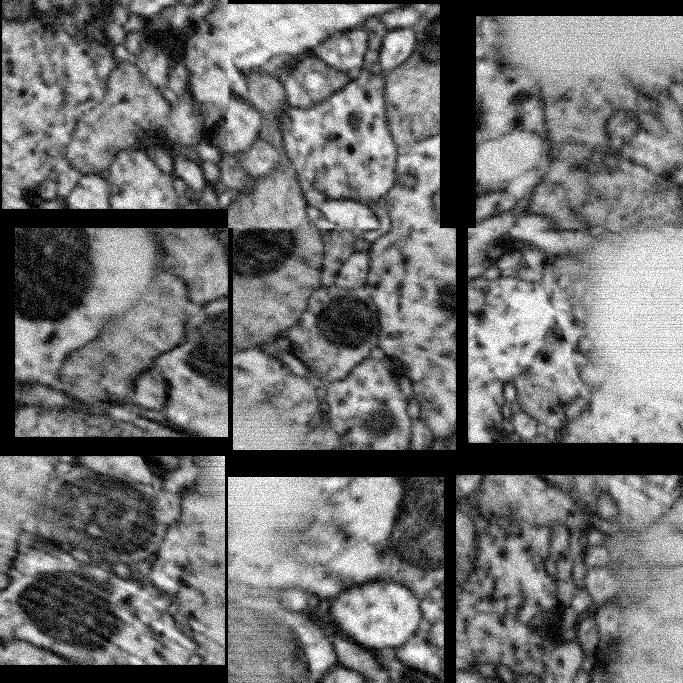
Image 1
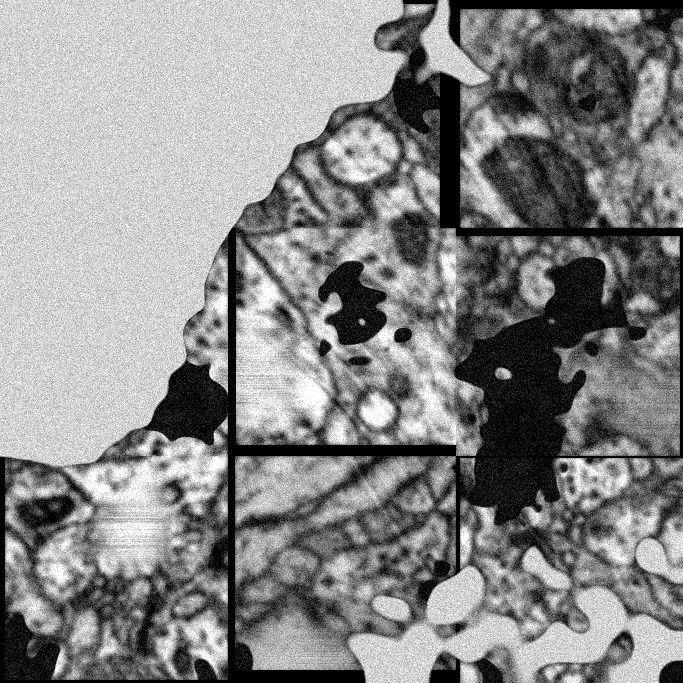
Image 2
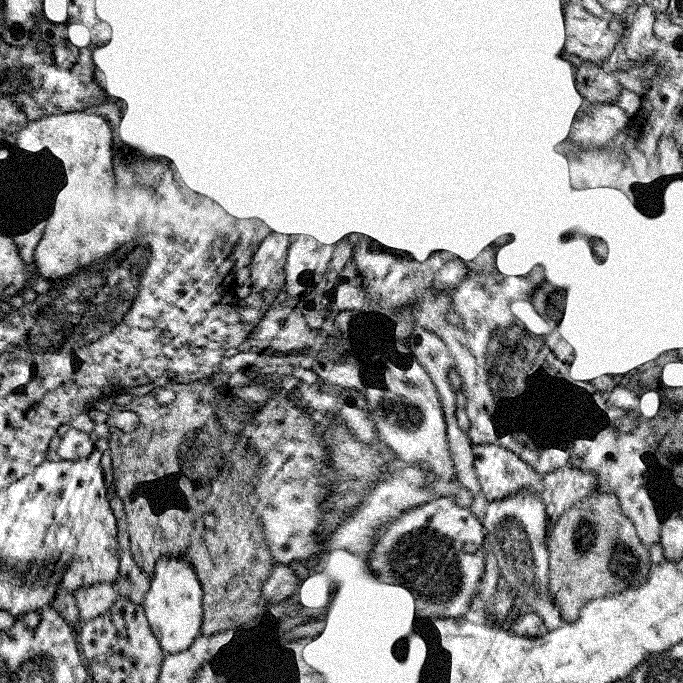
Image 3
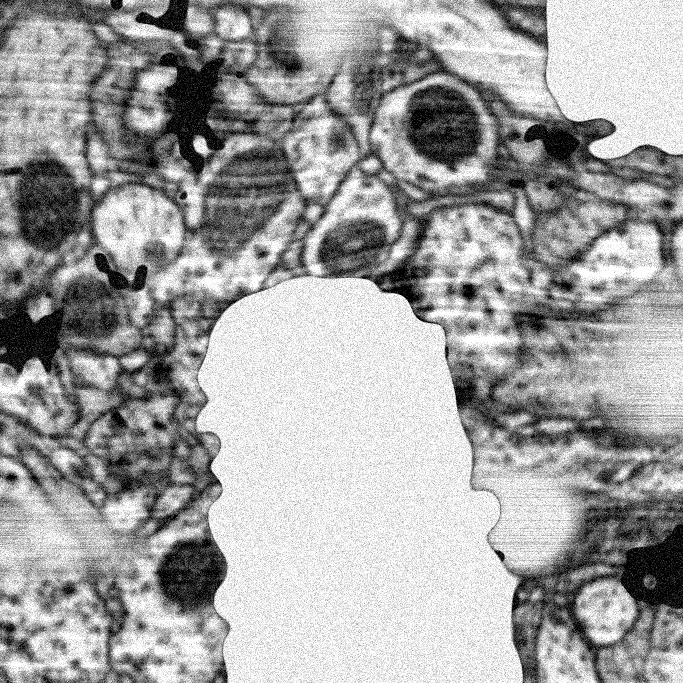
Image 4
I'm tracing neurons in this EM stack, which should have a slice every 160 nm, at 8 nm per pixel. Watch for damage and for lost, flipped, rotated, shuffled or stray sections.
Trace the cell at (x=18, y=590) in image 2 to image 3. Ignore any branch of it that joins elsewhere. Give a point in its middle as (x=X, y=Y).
(x=588, y=38)

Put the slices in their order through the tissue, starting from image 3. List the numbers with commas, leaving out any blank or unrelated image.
3, 4, 1, 2

